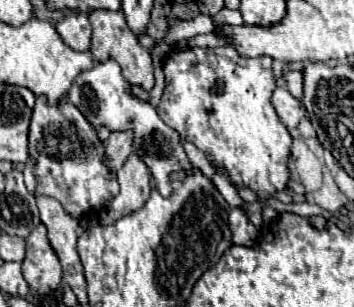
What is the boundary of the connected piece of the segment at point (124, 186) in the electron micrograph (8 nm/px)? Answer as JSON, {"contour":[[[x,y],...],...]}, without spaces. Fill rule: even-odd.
{"contour":[[[129,156],[123,168],[117,172],[119,182],[119,194],[111,200],[111,204],[101,212],[101,224],[111,224],[115,218],[121,218],[123,214],[131,214],[131,210],[139,210],[143,202],[147,202],[151,192],[151,178],[149,170],[143,164],[141,158]]]}

